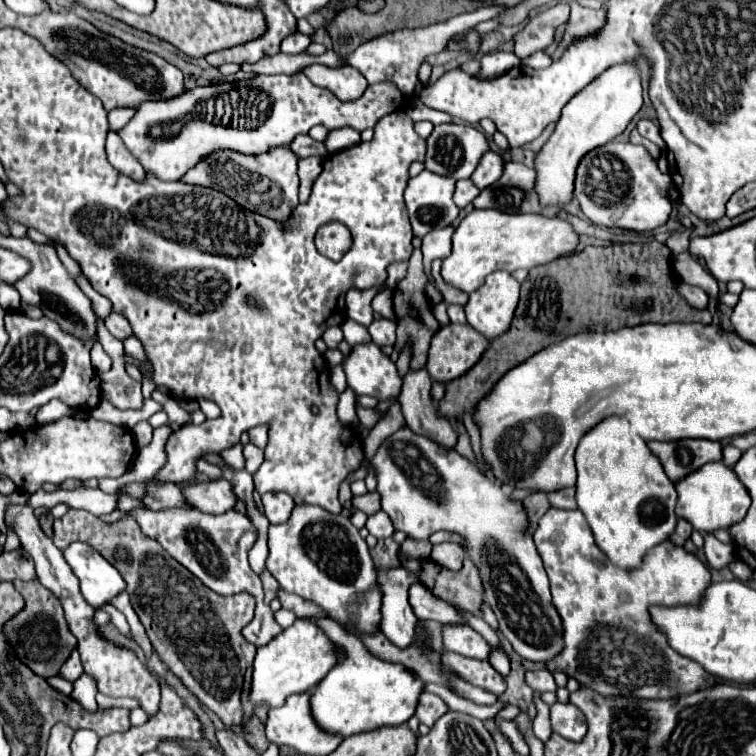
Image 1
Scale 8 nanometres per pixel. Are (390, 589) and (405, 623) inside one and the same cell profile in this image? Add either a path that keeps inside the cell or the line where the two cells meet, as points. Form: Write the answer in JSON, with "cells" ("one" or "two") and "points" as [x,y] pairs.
{"cells":"one","points":[[404,622]]}

